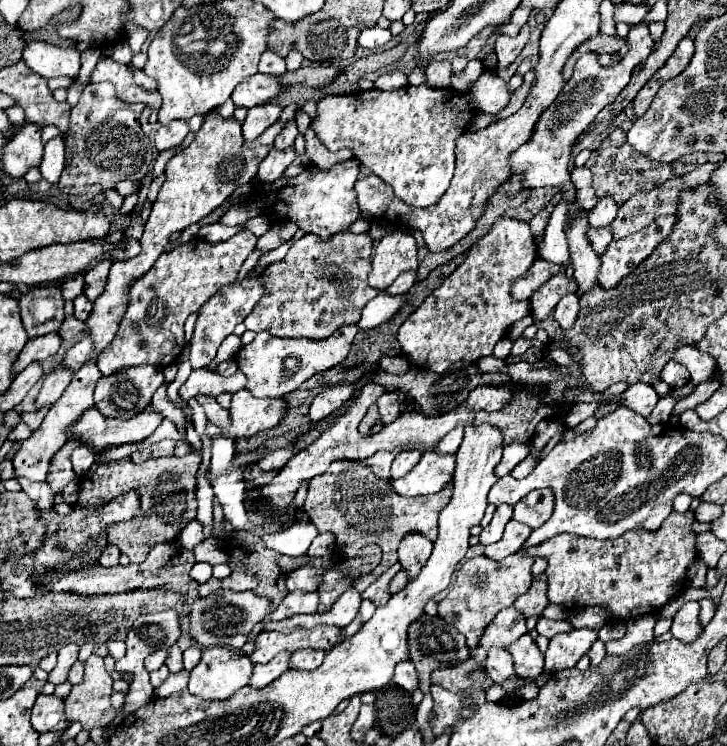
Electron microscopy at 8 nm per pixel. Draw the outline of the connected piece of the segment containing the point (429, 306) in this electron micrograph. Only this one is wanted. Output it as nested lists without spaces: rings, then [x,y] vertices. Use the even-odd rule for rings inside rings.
[[[499,218],[485,236],[481,236],[467,252],[465,260],[451,272],[439,288],[435,288],[425,302],[401,324],[397,338],[405,356],[423,370],[437,374],[445,372],[455,362],[477,362],[477,358],[493,354],[493,346],[507,334],[515,320],[529,314],[529,302],[517,302],[509,294],[509,284],[523,276],[531,262],[537,258],[537,244],[527,222],[513,218]]]

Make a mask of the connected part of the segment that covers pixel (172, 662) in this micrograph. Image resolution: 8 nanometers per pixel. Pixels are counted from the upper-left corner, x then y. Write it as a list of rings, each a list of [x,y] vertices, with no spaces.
[[[173,644],[173,646],[169,648],[169,656],[167,656],[165,664],[167,664],[169,672],[179,672],[179,670],[183,670],[183,662],[181,662],[181,648],[179,648],[177,644]]]

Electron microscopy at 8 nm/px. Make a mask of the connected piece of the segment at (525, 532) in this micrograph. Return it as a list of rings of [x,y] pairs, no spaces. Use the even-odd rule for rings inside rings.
[[[511,520],[503,532],[503,538],[499,542],[495,542],[493,546],[487,546],[485,548],[485,556],[493,558],[493,560],[501,560],[501,558],[507,558],[511,554],[515,554],[523,544],[525,540],[529,538],[531,534],[531,528],[527,524],[521,524],[517,520]]]

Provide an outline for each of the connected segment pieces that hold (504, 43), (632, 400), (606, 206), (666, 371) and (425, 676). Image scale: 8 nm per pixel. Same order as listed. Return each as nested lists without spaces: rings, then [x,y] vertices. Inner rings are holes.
[[[525,24],[517,36],[507,36],[507,34],[499,34],[497,42],[495,42],[495,54],[499,58],[499,68],[509,66],[517,54],[523,50],[523,46],[529,40],[529,26]]]
[[[641,382],[637,384],[631,384],[623,394],[621,398],[617,400],[621,406],[627,406],[629,410],[637,412],[637,414],[643,414],[643,416],[649,416],[657,404],[659,396],[657,392],[653,390],[653,386],[645,386]]]
[[[603,196],[603,198],[597,200],[595,208],[591,208],[587,214],[589,214],[589,224],[591,226],[607,226],[617,216],[617,204],[613,202],[613,198]]]
[[[669,360],[661,372],[661,378],[671,386],[671,388],[681,388],[689,382],[689,372],[683,364],[675,362],[675,360]]]
[[[423,614],[421,618],[417,618],[411,626],[409,626],[409,660],[415,664],[417,674],[419,674],[419,690],[423,694],[429,692],[429,674],[435,668],[443,668],[443,666],[453,666],[455,662],[459,662],[461,658],[469,656],[469,648],[465,644],[465,636],[459,634],[457,630],[453,630],[453,626],[449,626],[447,622],[443,622],[439,616],[429,616]]]

